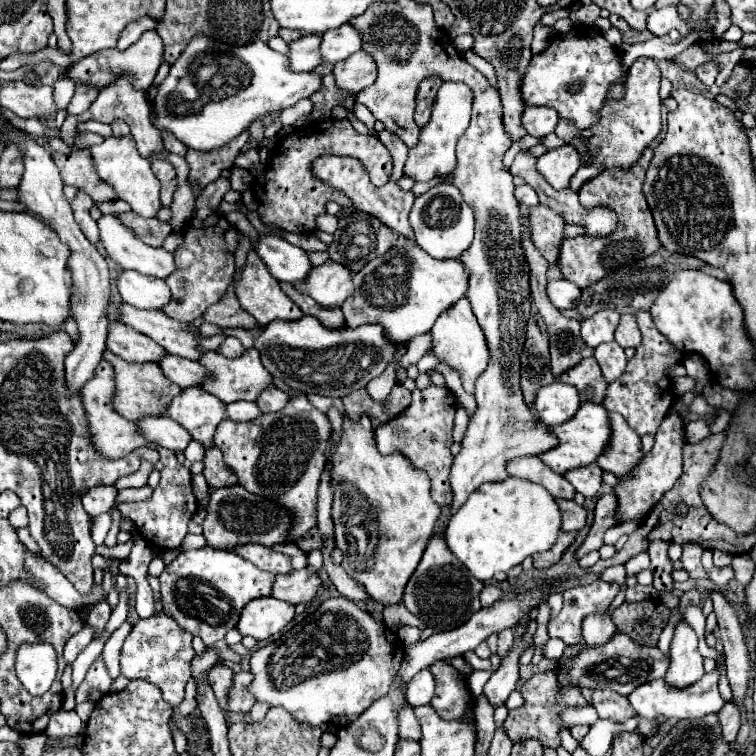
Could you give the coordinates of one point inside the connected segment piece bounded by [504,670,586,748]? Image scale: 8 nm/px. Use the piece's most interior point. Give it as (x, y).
(538, 718)

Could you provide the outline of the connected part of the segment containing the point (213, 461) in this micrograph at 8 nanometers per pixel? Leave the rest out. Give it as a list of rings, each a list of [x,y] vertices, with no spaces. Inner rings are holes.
[[[212,446],[206,450],[204,454],[204,472],[206,476],[206,482],[210,488],[222,488],[222,486],[234,486],[238,480],[236,480],[236,474],[230,472],[230,468],[224,466],[222,462],[222,452]]]

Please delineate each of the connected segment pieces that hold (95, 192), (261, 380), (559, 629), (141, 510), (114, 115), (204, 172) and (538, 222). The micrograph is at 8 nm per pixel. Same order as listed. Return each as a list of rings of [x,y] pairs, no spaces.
[[[76,150],[76,152],[70,152],[70,154],[54,152],[52,160],[56,162],[64,184],[86,192],[94,202],[116,200],[112,186],[104,184],[104,180],[100,180],[96,176],[96,170],[92,168],[90,150]]]
[[[252,348],[252,350],[246,350],[242,356],[230,360],[230,358],[224,358],[216,352],[204,352],[198,360],[206,370],[208,370],[208,378],[204,380],[202,388],[214,396],[218,396],[220,400],[224,400],[226,404],[228,402],[236,402],[236,400],[256,400],[260,388],[266,388],[268,384],[272,384],[272,378],[268,376],[268,370],[262,366],[260,362],[260,354]]]
[[[596,580],[590,586],[572,588],[564,592],[564,606],[560,614],[548,624],[550,638],[562,638],[566,644],[582,642],[580,624],[586,614],[604,612],[622,590],[618,582]]]
[[[158,448],[160,454],[160,464],[162,464],[162,480],[158,484],[158,488],[154,490],[154,494],[144,500],[144,502],[128,502],[128,504],[118,504],[118,510],[122,516],[130,518],[136,528],[140,530],[140,534],[144,536],[144,540],[148,540],[150,544],[158,546],[158,548],[178,548],[184,540],[184,536],[188,534],[188,520],[192,518],[192,514],[198,508],[198,500],[192,494],[192,474],[186,466],[182,466],[174,452],[168,448]]]
[[[120,80],[120,84],[110,84],[108,88],[104,88],[104,92],[98,94],[94,104],[84,114],[80,114],[80,116],[68,114],[68,118],[64,120],[64,124],[61,126],[62,140],[72,144],[72,140],[76,136],[76,124],[84,122],[84,120],[102,120],[106,124],[112,124],[114,120],[124,120],[130,126],[130,130],[132,130],[132,136],[136,140],[138,152],[146,160],[152,160],[154,152],[166,152],[160,132],[156,132],[156,128],[152,128],[152,122],[150,122],[150,104],[148,104],[144,92],[136,92],[132,88],[132,84],[124,84],[124,80]]]
[[[242,132],[240,136],[236,136],[236,140],[224,144],[224,148],[218,148],[216,152],[188,150],[186,162],[190,166],[190,182],[196,182],[200,186],[214,182],[222,170],[228,170],[234,166],[234,160],[240,154],[246,140],[248,140],[248,132]]]
[[[540,204],[536,208],[530,208],[528,222],[532,224],[532,242],[536,244],[536,248],[540,248],[540,252],[544,252],[544,258],[554,264],[562,242],[564,220],[560,220],[556,212]]]

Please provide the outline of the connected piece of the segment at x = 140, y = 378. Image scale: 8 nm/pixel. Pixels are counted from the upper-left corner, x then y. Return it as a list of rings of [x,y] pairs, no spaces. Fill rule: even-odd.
[[[110,350],[104,352],[104,360],[112,364],[114,376],[116,376],[116,394],[112,398],[112,406],[114,406],[116,414],[124,416],[126,420],[134,422],[146,414],[154,414],[154,416],[164,414],[164,404],[168,404],[168,400],[172,400],[172,396],[176,396],[176,392],[180,390],[180,386],[176,386],[168,378],[164,378],[164,374],[160,372],[160,368],[156,364],[126,362],[120,356],[114,356]]]

